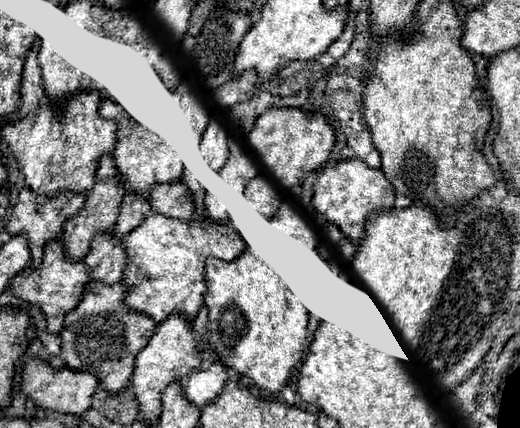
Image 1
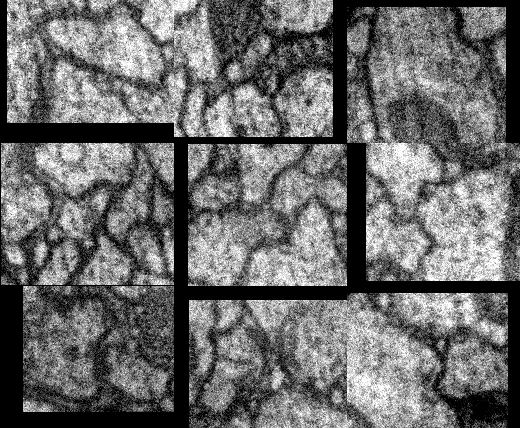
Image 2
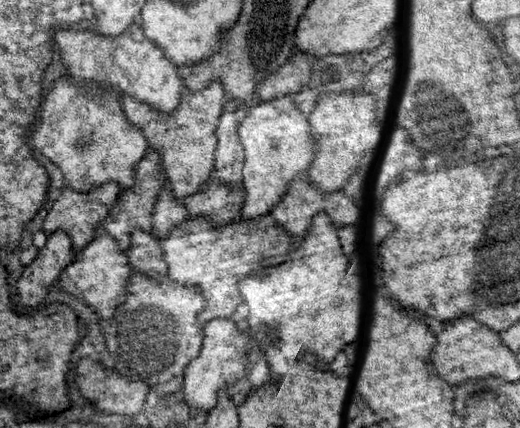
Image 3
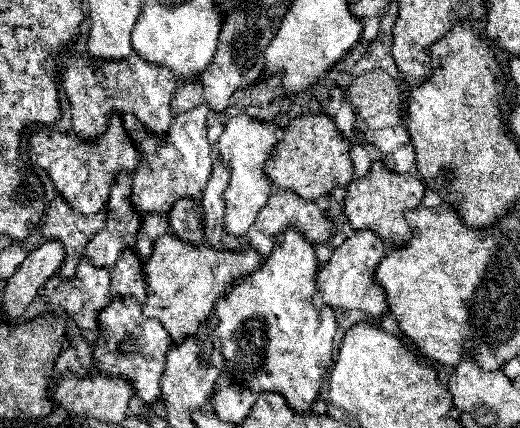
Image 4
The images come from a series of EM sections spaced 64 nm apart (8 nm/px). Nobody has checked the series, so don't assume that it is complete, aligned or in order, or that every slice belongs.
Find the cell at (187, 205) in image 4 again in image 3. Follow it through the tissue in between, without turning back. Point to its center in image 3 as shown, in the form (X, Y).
(221, 203)

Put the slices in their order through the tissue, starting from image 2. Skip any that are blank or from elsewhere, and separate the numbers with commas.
2, 3, 1, 4

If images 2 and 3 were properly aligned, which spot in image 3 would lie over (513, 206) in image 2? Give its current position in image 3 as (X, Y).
(496, 196)

